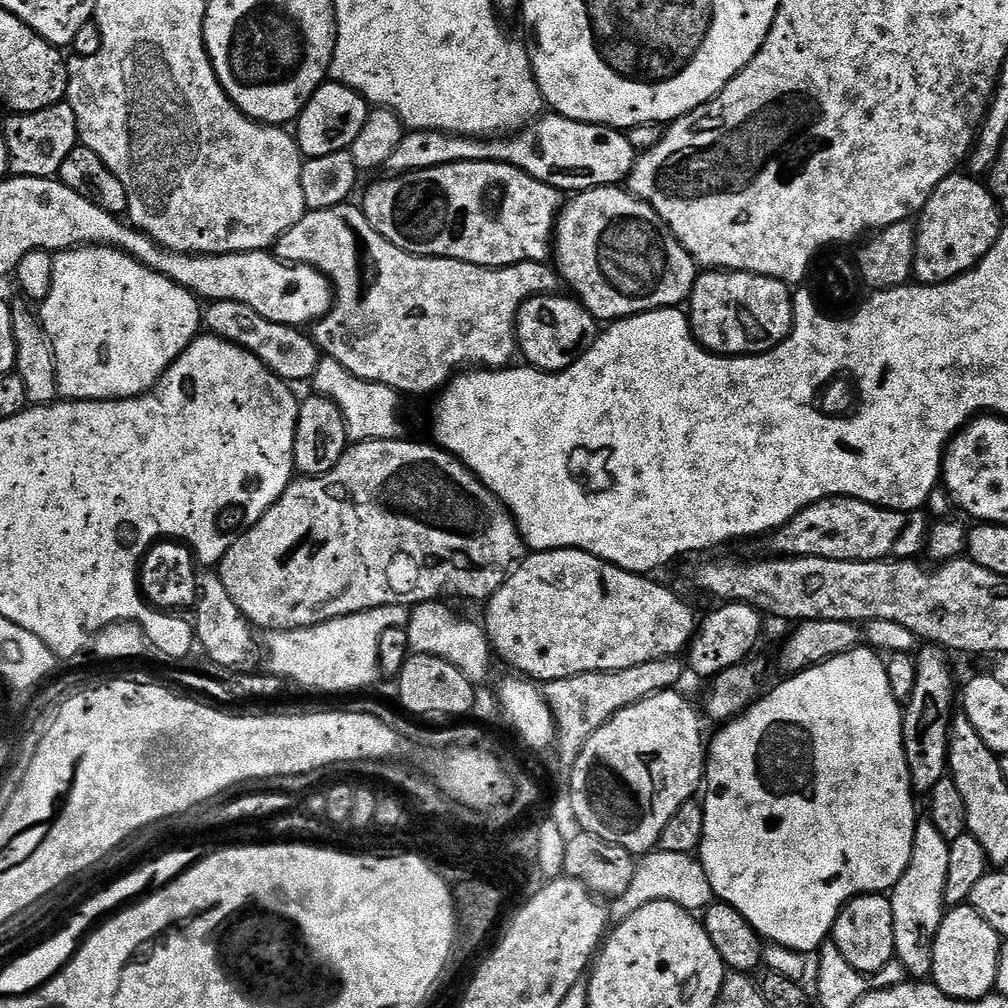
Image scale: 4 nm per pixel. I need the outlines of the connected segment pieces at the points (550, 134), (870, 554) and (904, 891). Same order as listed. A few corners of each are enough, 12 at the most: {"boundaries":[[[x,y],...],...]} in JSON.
{"boundaries":[[[544,114],[503,138],[413,128],[399,174],[493,160],[561,194],[627,181],[621,129]],[[829,496],[767,540],[780,558],[916,558],[929,517]],[[916,825],[910,866],[890,893],[895,959],[932,973],[946,911],[949,840]]]}

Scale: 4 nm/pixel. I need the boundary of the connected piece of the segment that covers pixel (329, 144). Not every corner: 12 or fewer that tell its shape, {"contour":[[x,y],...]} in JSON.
{"contour":[[321,84],[294,135],[307,158],[351,149],[368,101]]}

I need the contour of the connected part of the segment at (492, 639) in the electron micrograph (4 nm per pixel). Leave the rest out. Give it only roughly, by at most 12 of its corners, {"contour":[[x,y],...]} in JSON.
{"contour":[[581,548],[529,551],[491,651],[547,682],[687,649],[680,596]]}

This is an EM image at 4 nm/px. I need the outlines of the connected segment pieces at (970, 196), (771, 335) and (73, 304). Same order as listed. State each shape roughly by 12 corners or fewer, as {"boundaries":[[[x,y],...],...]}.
{"boundaries":[[[946,177],[918,213],[912,275],[943,284],[1001,234],[992,189]],[[704,270],[686,304],[696,341],[750,356],[792,330],[792,292]],[[55,253],[38,315],[65,400],[141,396],[202,332],[189,288]]]}

